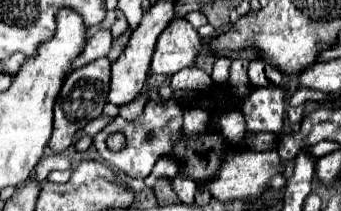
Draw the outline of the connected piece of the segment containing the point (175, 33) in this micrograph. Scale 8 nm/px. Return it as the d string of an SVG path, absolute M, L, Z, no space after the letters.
M173 19L157 39L157 47L151 61L153 73L173 75L183 67L191 67L195 55L201 49L201 37L189 21Z

